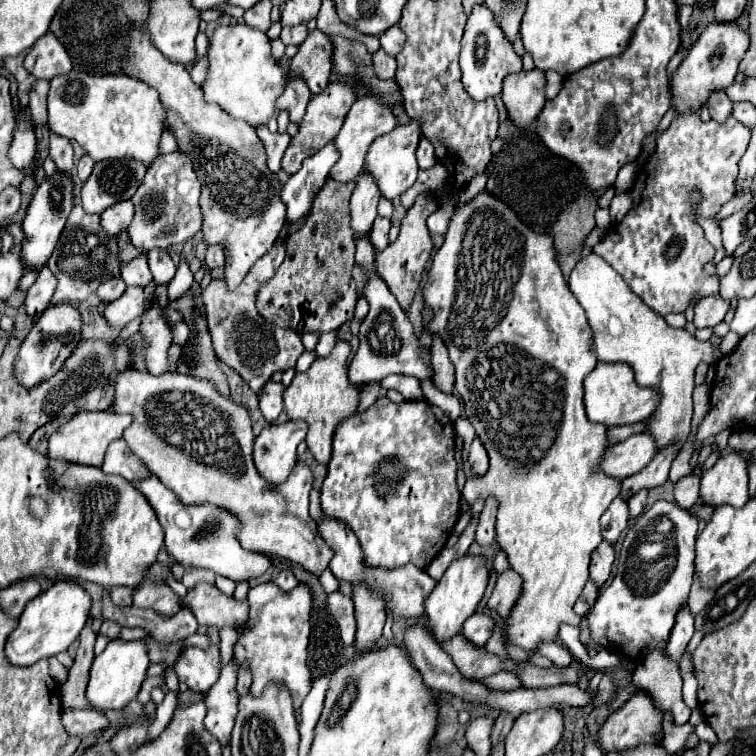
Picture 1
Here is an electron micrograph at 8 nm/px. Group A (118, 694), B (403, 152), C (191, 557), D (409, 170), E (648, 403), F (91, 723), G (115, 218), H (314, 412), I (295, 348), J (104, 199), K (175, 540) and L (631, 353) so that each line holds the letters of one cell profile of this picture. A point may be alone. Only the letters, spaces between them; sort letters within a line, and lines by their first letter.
A
B D
C K
E
F
G
H
I
J
L

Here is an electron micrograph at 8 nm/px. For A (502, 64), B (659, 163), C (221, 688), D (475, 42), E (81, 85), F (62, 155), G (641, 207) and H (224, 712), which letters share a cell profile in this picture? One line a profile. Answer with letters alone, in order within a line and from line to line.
A D
B G
C H
E
F

